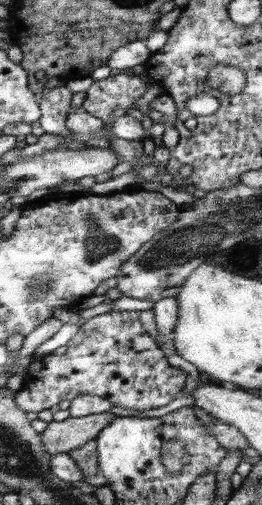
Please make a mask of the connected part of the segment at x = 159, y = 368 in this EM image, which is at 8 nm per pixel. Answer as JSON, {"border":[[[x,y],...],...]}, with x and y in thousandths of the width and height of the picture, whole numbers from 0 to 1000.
{"border":[[[439,616],[370,624],[309,642],[298,657],[260,675],[256,697],[240,703],[176,701],[141,705],[103,725],[95,766],[61,778],[61,802],[99,818],[149,818],[195,810],[244,792],[286,786],[355,782],[385,786],[424,798],[424,804],[523,814],[603,810],[634,804],[691,778],[691,766],[714,743],[683,727],[653,727],[622,707],[622,695],[592,683],[592,675],[553,659],[538,636],[534,616]]]}

